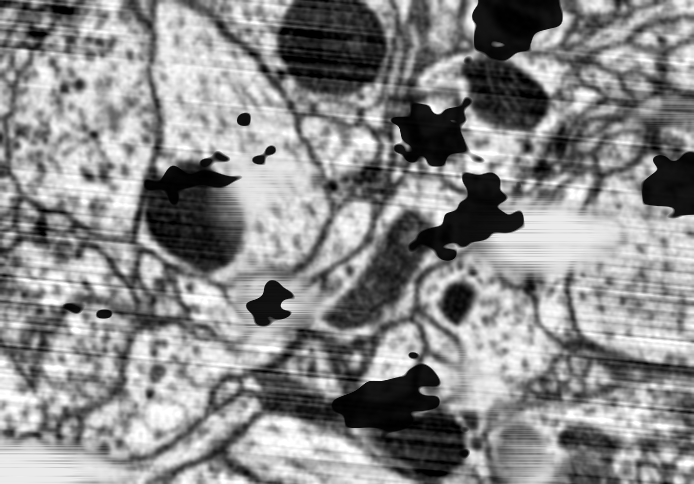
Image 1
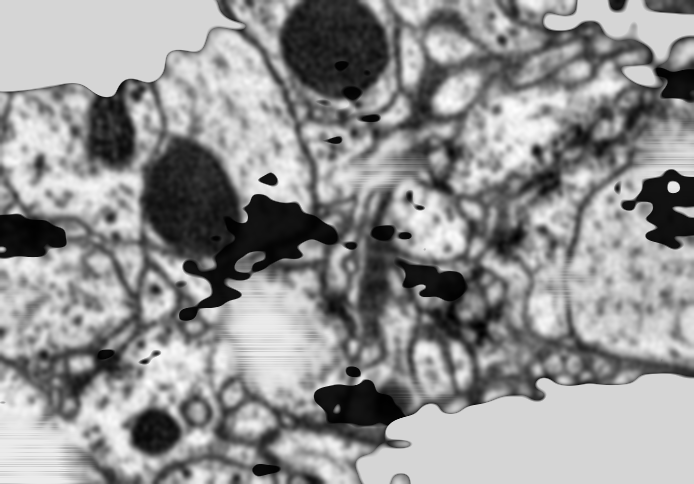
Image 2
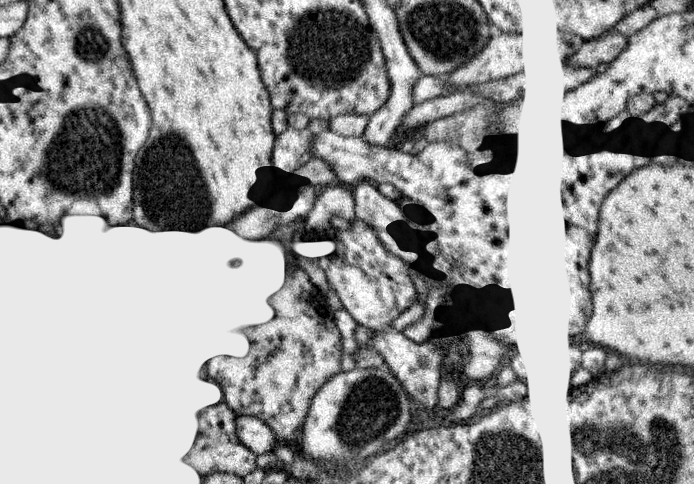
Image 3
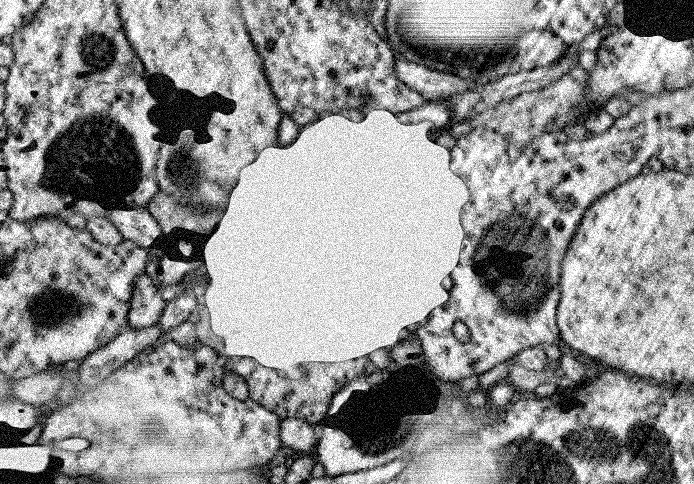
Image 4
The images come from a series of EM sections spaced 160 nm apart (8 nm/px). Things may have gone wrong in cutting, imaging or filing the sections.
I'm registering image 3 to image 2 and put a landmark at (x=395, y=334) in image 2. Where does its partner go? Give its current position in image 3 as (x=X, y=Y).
(x=374, y=337)

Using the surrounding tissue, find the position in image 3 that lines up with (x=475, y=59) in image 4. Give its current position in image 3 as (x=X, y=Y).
(x=464, y=61)

